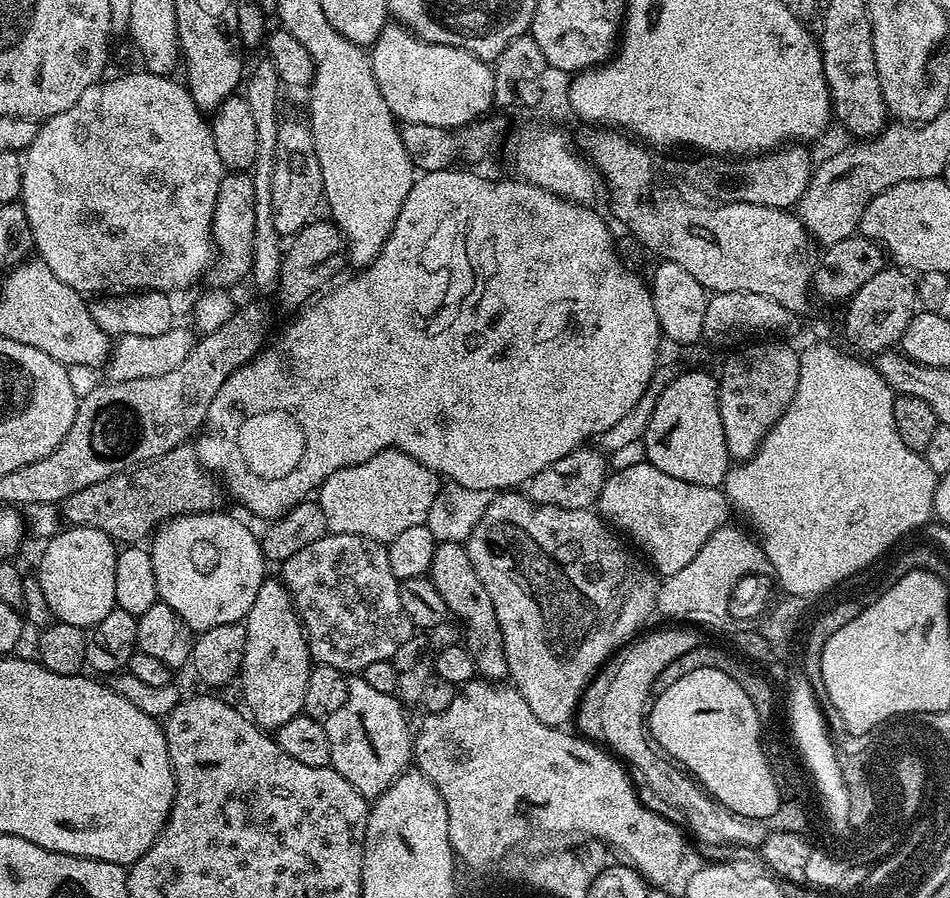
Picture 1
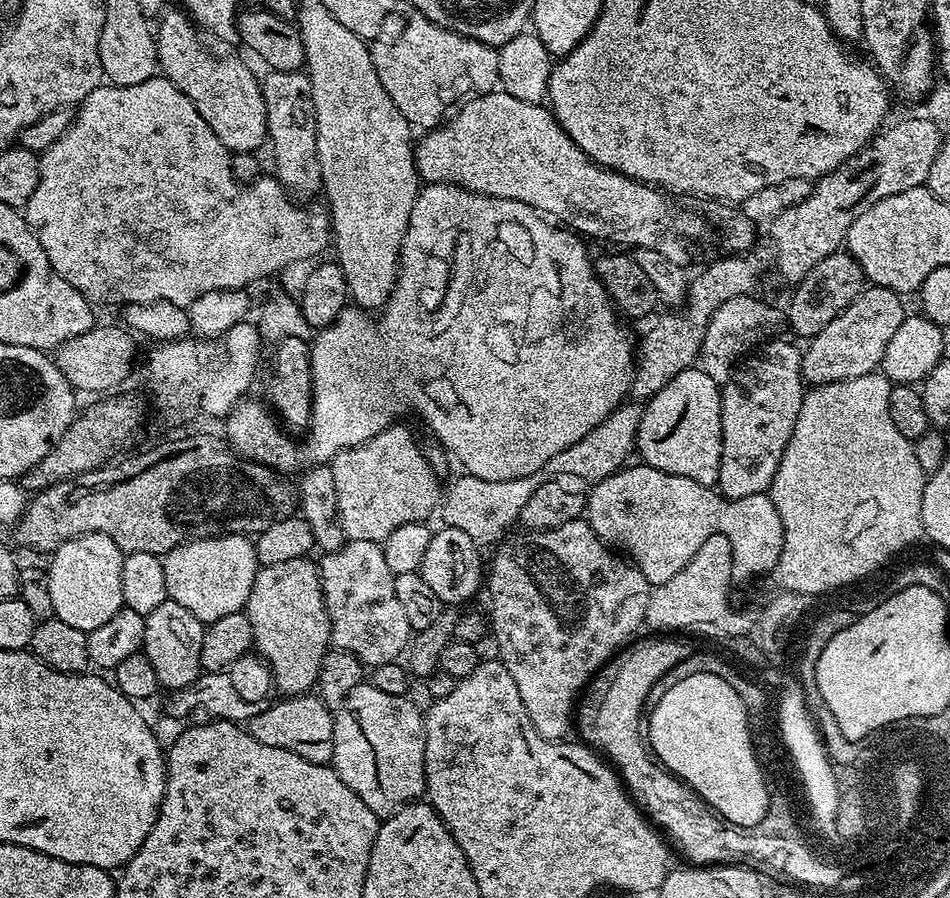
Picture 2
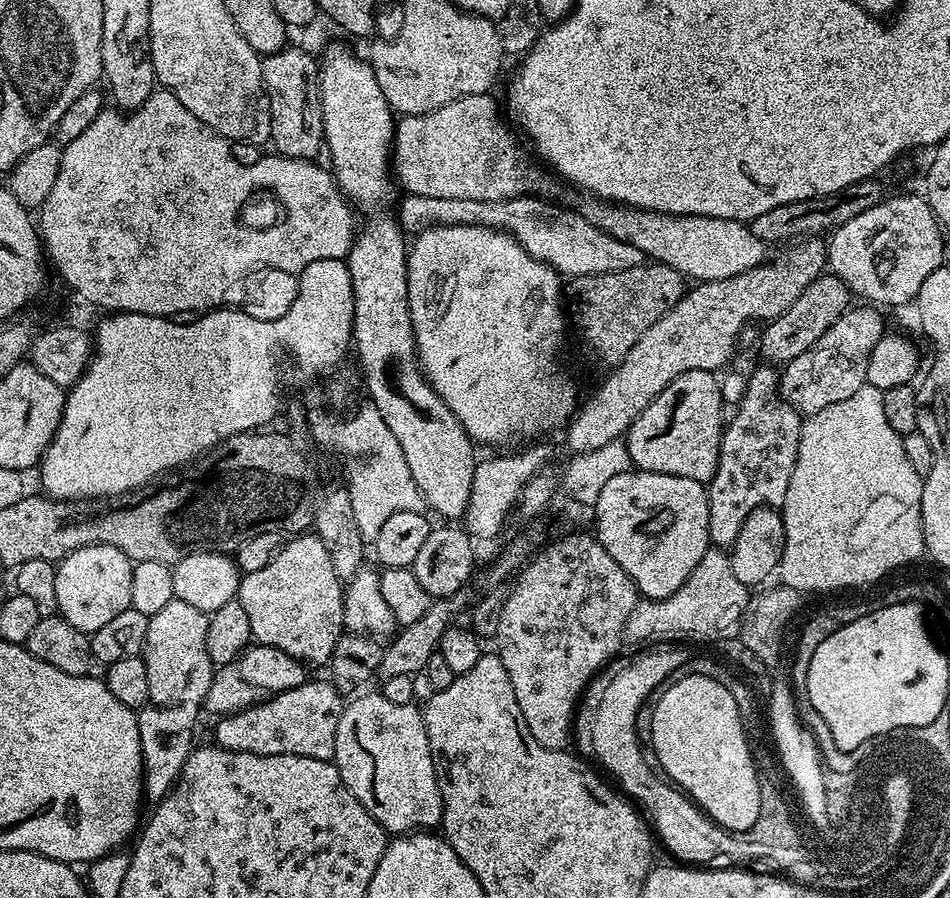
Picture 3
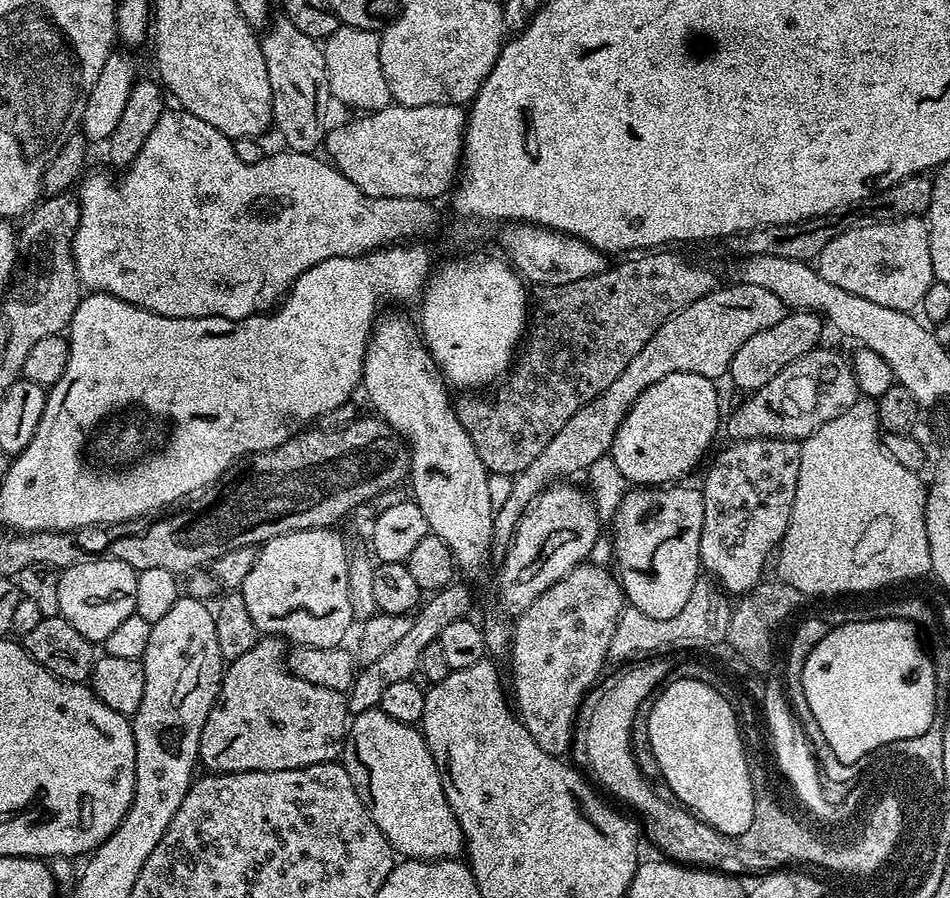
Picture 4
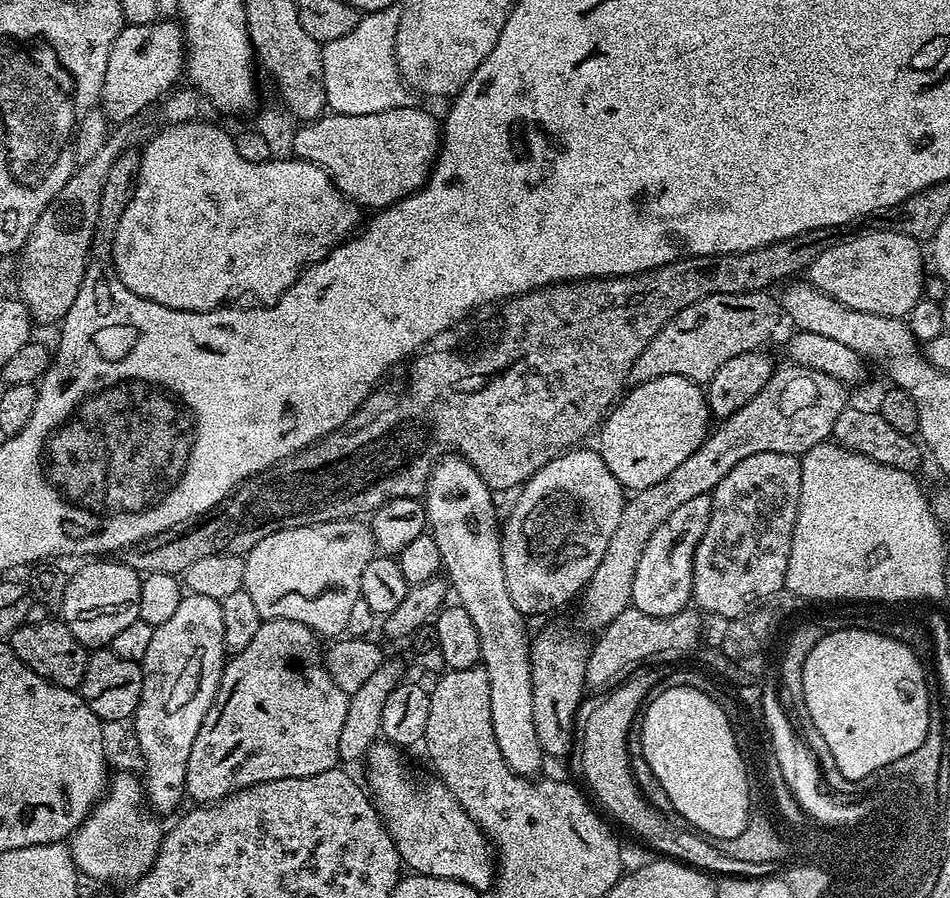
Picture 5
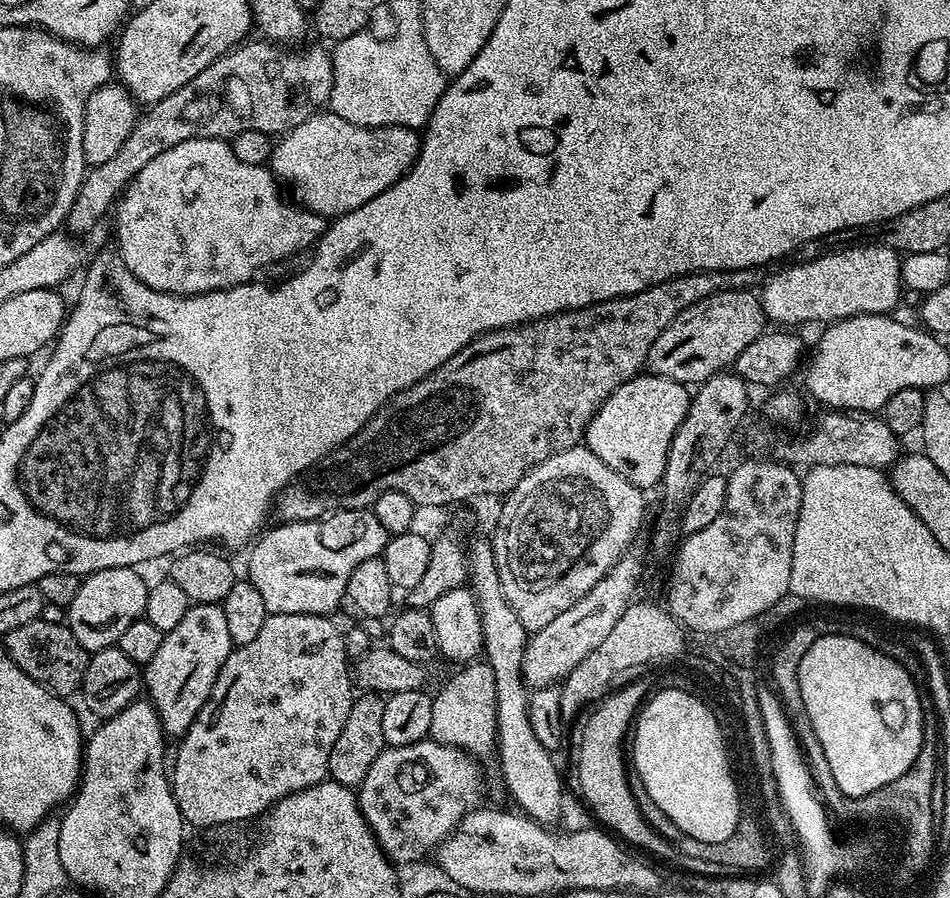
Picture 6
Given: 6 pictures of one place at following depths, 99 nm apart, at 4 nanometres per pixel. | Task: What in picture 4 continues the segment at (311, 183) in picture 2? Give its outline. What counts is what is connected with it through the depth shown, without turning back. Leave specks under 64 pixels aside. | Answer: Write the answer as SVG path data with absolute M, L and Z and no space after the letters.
M283 18L275 20L267 25L260 41L262 58L266 58L266 74L270 74L272 122L291 151L315 153L326 135L324 112L320 109L320 92L328 92L324 50L317 41L302 34L294 22Z

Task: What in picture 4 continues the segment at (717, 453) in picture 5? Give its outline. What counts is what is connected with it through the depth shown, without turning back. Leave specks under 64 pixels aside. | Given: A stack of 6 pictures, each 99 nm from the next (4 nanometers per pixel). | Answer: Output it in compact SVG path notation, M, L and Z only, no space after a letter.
M814 347L802 354L802 358L794 358L794 362L774 374L766 386L744 398L733 410L732 417L729 420L727 417L722 428L723 435L725 432L732 442L759 438L803 442L810 434L826 426L826 422L838 418L838 414L854 406L861 399L861 394L849 357L824 347Z

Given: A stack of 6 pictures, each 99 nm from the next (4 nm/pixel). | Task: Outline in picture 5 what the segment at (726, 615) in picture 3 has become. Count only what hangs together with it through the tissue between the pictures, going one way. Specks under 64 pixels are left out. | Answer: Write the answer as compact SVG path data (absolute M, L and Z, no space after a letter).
M629 606L597 635L600 637L597 638L596 645L588 648L586 685L589 689L596 688L592 690L604 690L617 679L615 676L623 668L628 668L631 664L652 660L655 656L684 656L687 652L695 653L702 644L702 639L696 632L697 623L694 615L679 612L663 618L646 618L642 610Z

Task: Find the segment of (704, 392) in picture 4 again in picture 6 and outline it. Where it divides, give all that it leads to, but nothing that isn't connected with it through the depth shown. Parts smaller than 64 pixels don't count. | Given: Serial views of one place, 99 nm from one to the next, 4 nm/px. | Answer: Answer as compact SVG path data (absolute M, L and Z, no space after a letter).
M641 374L618 386L588 424L586 447L610 470L622 474L641 490L661 483L666 470L670 442L688 413L690 392L685 385L665 376Z

